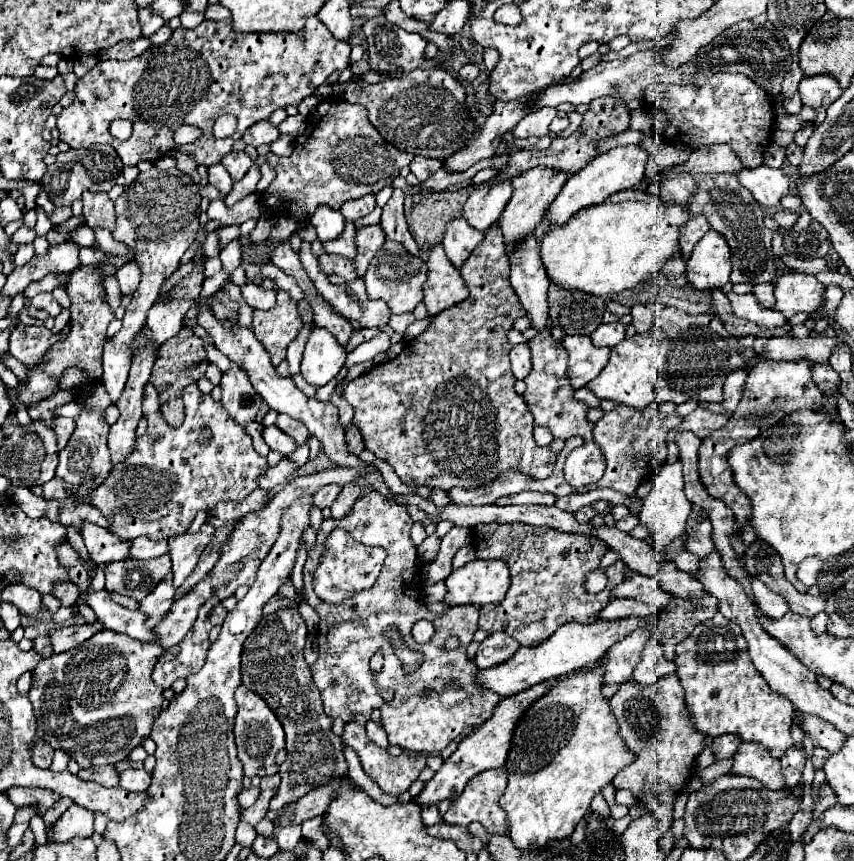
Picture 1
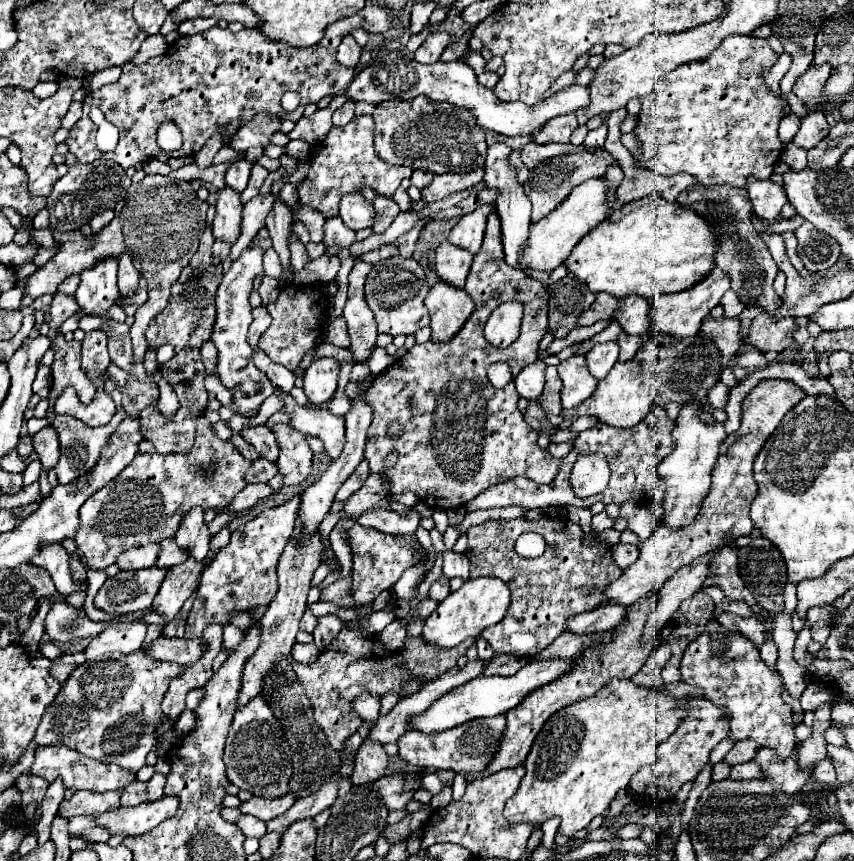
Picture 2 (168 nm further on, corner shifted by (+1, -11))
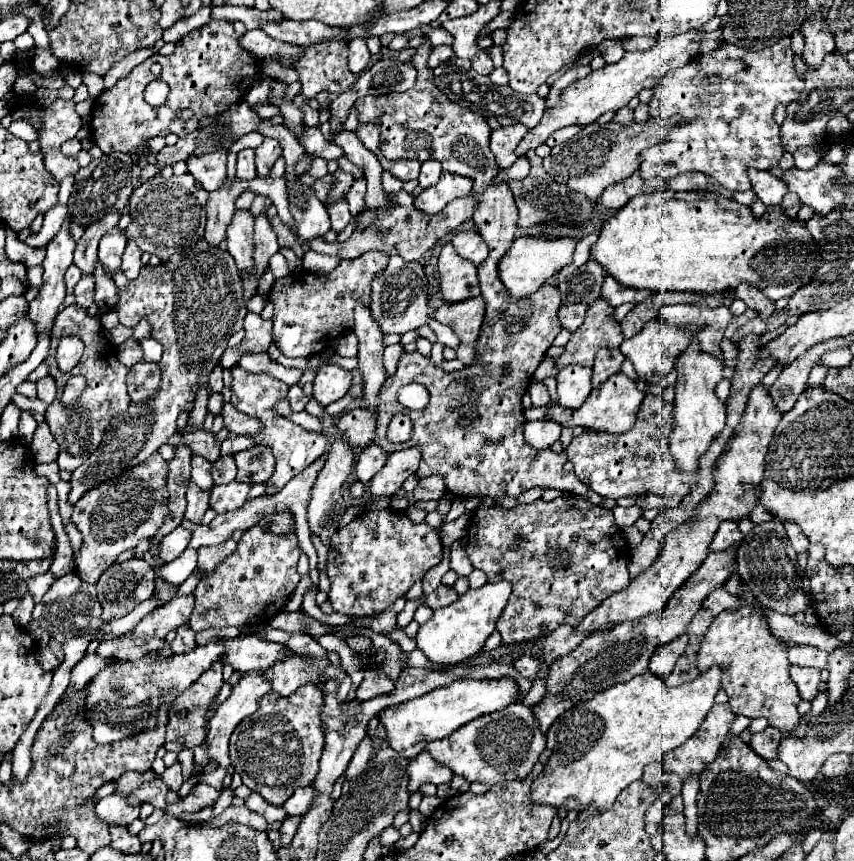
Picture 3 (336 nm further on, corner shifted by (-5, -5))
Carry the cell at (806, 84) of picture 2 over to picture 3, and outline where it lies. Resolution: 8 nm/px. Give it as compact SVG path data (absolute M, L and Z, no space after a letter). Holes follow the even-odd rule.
M816 12L816 22L804 24L800 28L800 32L806 38L806 46L804 46L804 52L802 52L802 60L804 60L806 66L818 68L826 54L836 52L834 38L830 38L830 30L826 30L826 22L818 12Z

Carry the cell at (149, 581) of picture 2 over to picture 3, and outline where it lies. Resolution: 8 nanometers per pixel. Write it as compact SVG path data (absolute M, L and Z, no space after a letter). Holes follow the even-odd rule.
M126 560L104 572L96 584L104 618L114 620L148 600L156 588L156 572L146 560Z

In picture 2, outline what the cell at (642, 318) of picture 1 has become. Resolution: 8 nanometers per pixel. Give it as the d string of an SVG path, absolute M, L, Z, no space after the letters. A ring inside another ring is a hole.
M626 296L626 298L620 298L620 308L614 312L614 320L624 328L626 334L646 336L650 328L648 310L650 310L648 298Z

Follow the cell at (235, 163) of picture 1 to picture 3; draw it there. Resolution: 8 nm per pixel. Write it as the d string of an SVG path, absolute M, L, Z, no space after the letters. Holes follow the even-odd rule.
M246 148L238 152L238 164L236 164L236 176L240 180L252 180L256 178L256 166L254 166L254 150Z

